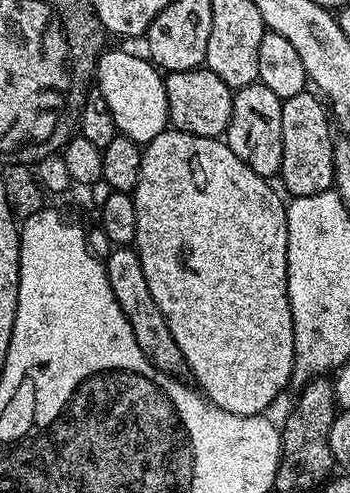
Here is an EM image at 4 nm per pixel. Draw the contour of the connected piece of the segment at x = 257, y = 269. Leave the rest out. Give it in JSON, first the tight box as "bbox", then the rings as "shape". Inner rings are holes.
{"bbox":[134,128,294,414],"shape":[[[175,128],[162,131],[154,140],[150,140],[142,150],[142,168],[138,172],[138,184],[134,191],[136,211],[138,212],[138,232],[134,249],[142,260],[142,272],[146,272],[146,284],[150,284],[150,296],[154,296],[154,304],[162,308],[162,316],[166,316],[166,324],[170,324],[170,332],[182,348],[182,356],[187,373],[196,377],[195,385],[202,391],[203,397],[212,405],[224,410],[227,414],[264,414],[267,406],[283,392],[292,382],[294,368],[294,320],[290,312],[288,299],[288,233],[286,232],[285,199],[276,195],[273,183],[269,179],[258,176],[234,152],[230,152],[227,141],[220,138],[203,138],[187,134]]]}

